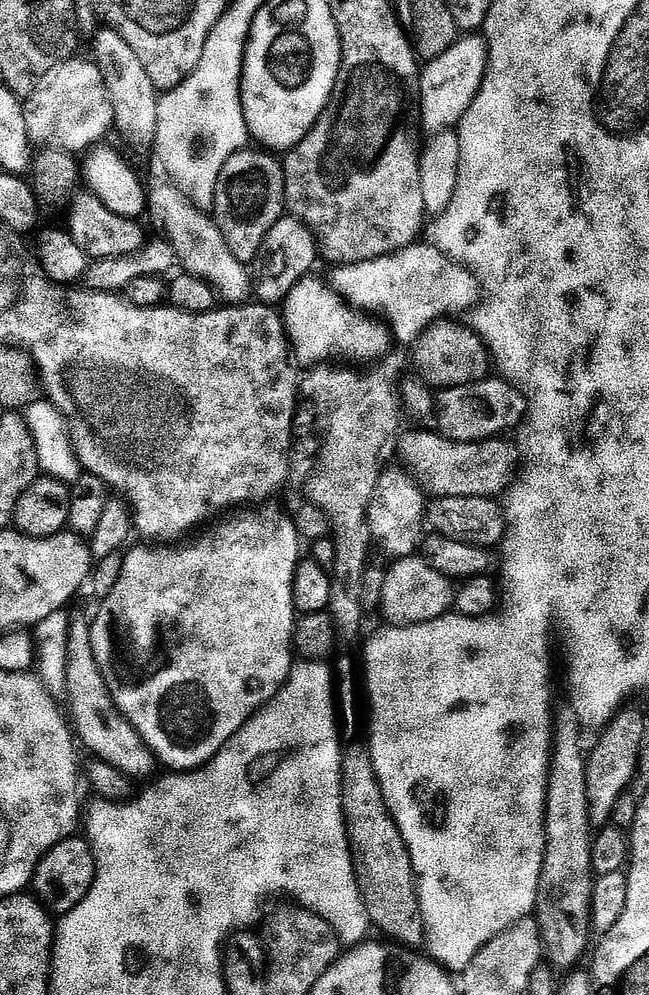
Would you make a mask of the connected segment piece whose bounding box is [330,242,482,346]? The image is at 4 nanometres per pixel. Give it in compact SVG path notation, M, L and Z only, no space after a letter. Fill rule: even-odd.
M428 242L411 244L393 256L362 264L336 266L331 271L332 291L361 313L384 316L380 318L390 329L395 343L397 340L405 346L415 344L432 324L445 318L459 317L456 316L459 312L471 313L482 296L472 273L463 266L454 266Z

